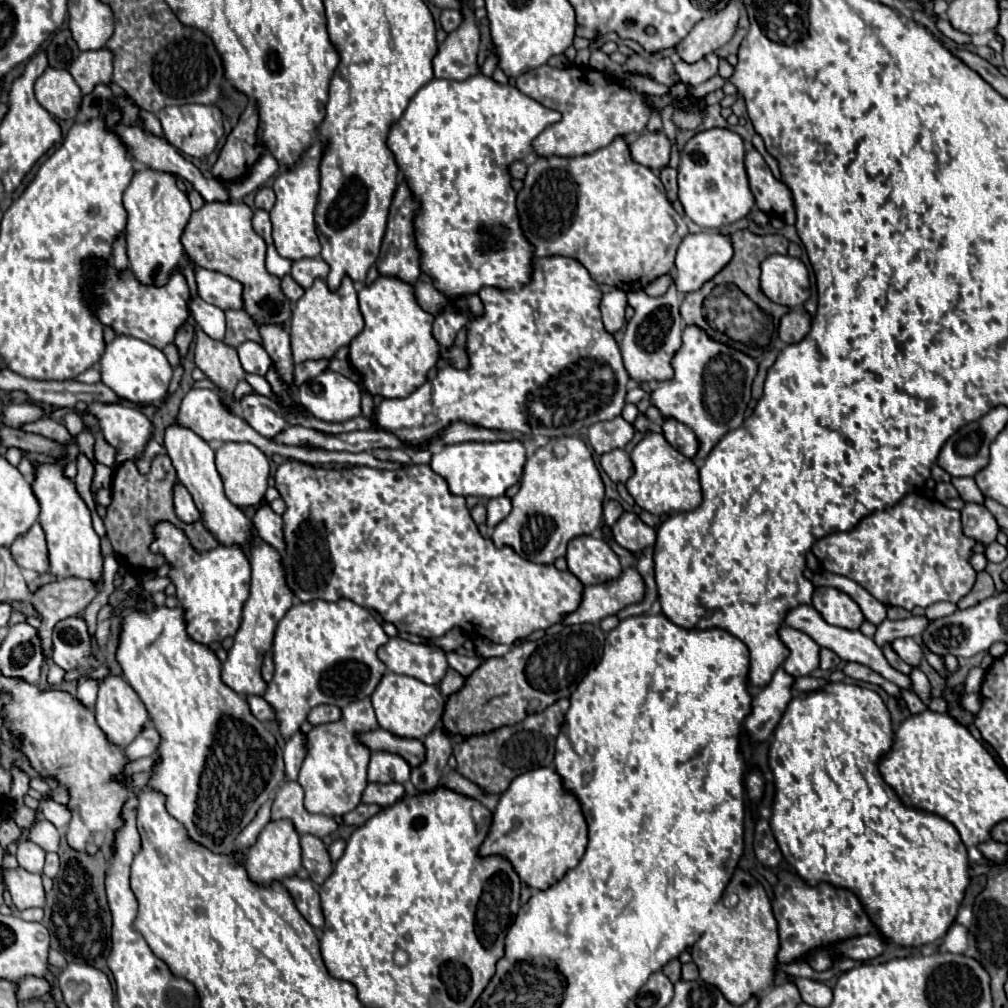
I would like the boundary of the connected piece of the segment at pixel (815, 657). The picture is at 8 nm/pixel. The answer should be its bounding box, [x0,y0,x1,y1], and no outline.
[780,626,820,678]

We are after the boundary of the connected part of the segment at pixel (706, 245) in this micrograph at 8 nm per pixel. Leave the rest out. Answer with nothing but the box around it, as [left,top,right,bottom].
[676,230,732,292]

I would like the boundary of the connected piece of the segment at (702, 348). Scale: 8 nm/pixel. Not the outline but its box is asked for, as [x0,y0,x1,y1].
[650,326,756,466]

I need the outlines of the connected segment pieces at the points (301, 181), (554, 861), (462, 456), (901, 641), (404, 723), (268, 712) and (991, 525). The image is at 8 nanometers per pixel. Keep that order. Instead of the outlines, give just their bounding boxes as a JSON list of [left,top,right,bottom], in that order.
[[270,140,326,260],[480,766,588,890],[430,440,526,498],[892,638,922,666],[372,672,444,740],[246,696,274,722],[962,502,1000,544]]

